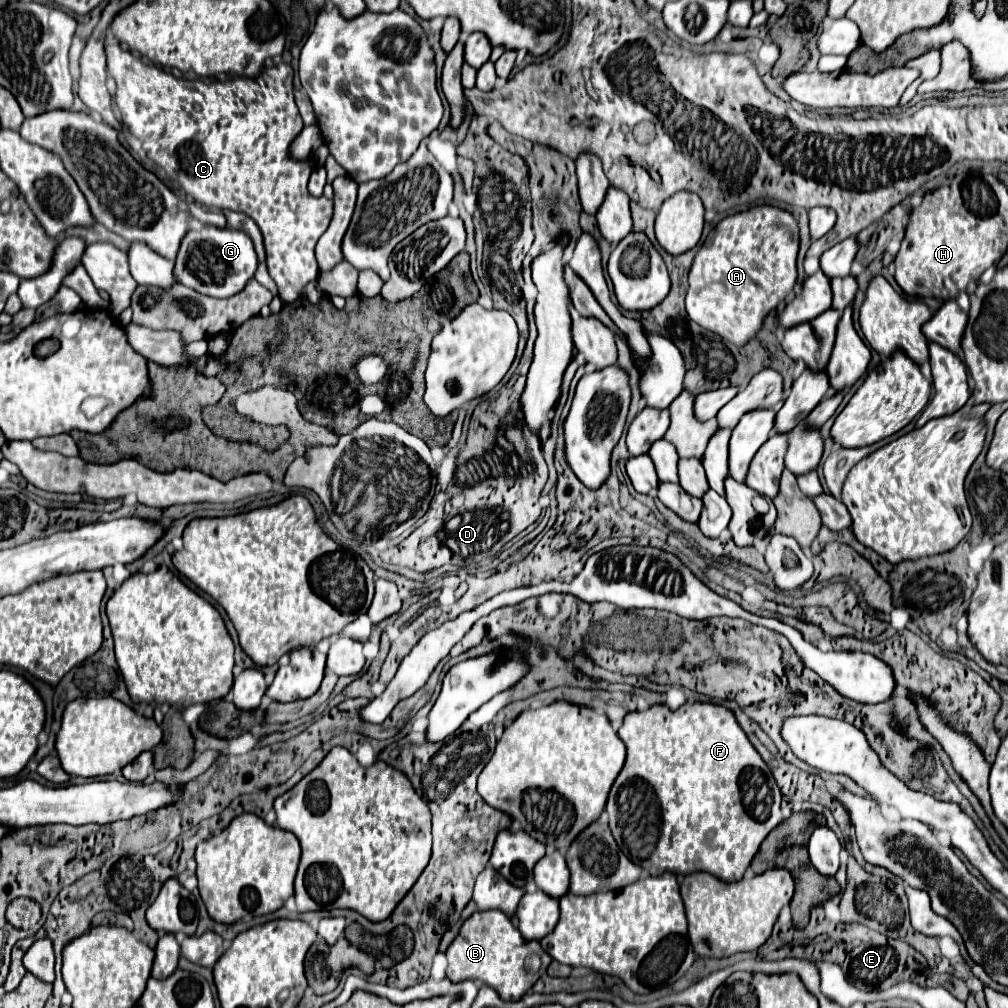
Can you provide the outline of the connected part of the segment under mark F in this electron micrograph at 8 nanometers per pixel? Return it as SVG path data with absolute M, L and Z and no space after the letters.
M685 703L677 711L653 705L647 711L629 713L619 729L619 737L627 747L627 761L607 799L609 829L619 849L651 877L665 871L675 875L705 871L725 883L739 881L763 839L783 817L779 811L781 791L773 783L767 763L737 725L735 715L713 703Z

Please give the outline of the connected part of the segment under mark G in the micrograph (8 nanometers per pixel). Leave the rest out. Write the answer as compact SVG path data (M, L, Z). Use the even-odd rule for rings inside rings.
M205 225L201 231L189 231L181 243L175 261L175 273L179 283L195 289L201 295L219 299L239 293L247 285L247 281L255 275L255 269L257 269L257 253L253 249L251 237L243 229L227 229L227 227L219 229L211 225Z

